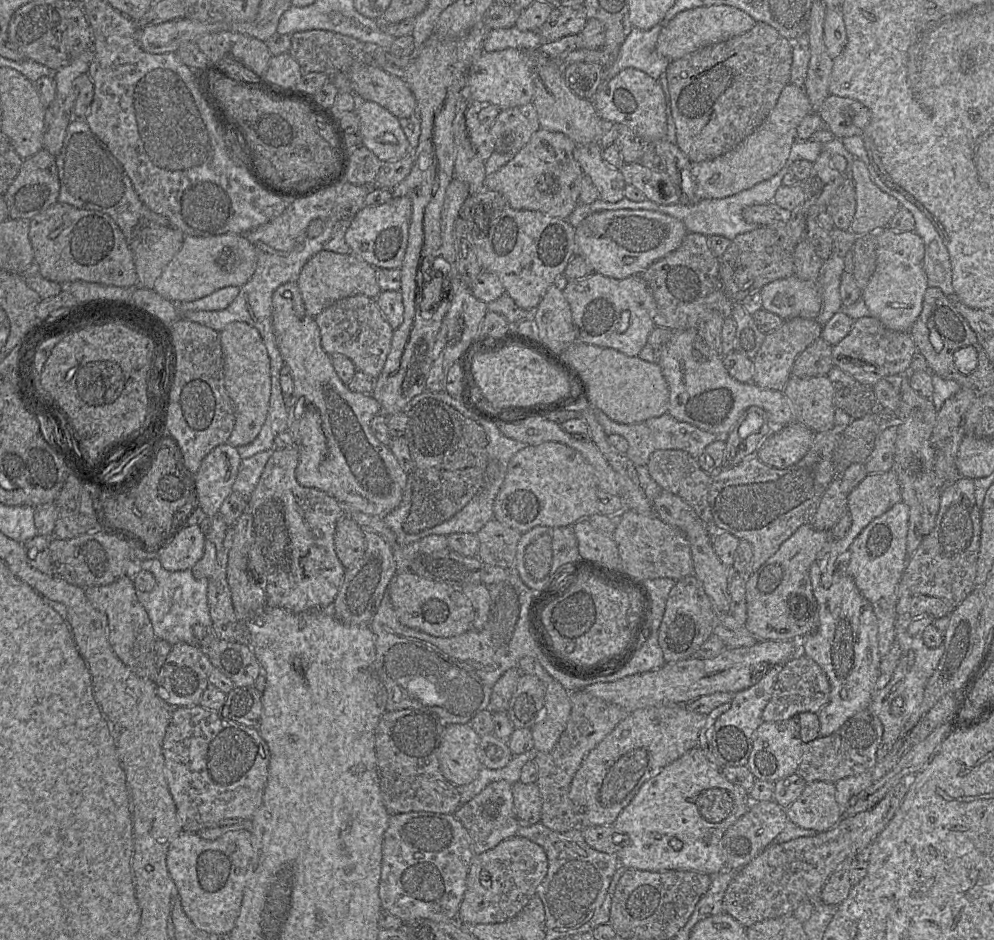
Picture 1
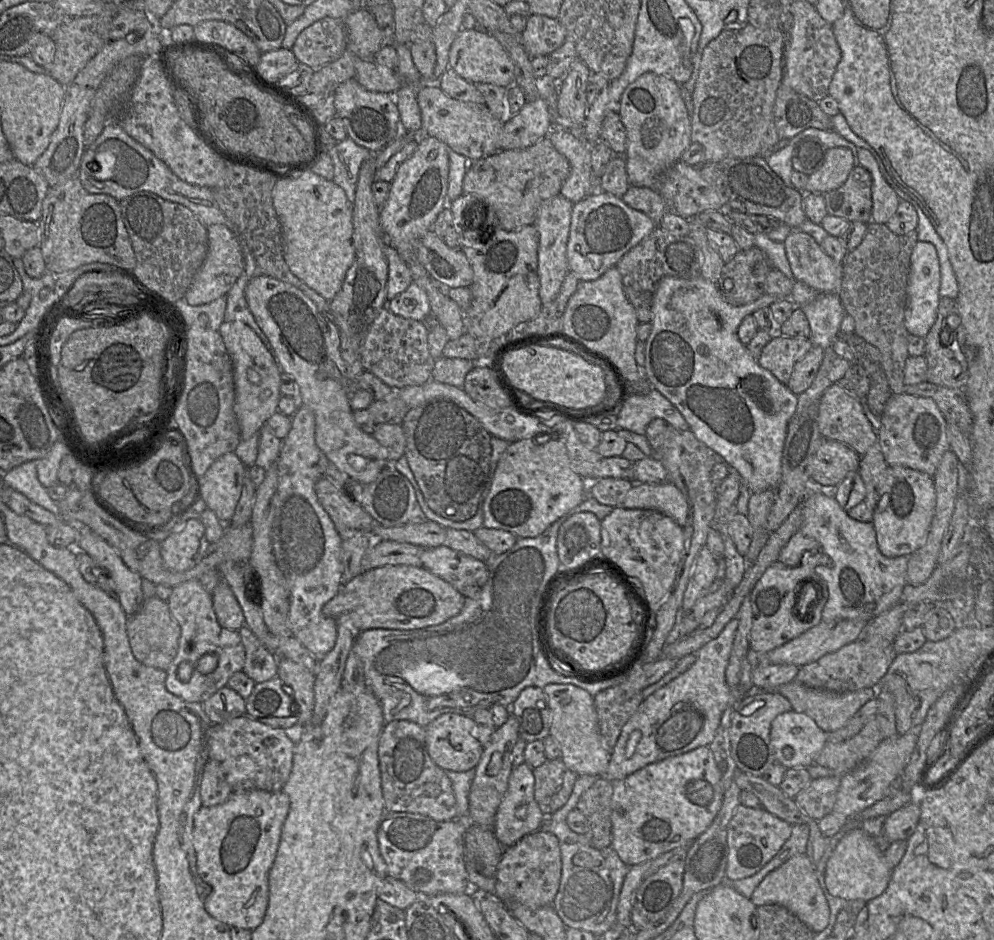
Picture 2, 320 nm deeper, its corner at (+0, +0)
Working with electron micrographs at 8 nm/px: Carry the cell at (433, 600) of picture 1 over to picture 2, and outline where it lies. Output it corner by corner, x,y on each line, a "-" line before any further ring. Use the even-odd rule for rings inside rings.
389,565
361,572
323,607
322,613
359,633
368,629
413,630
434,626
460,613
465,597
423,567

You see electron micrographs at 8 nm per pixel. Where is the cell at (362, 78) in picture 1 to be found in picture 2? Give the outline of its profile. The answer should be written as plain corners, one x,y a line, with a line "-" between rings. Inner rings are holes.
423,83
417,91
417,102
425,135
437,138
456,153
471,160
479,160
501,151
500,137
504,122
495,118
485,105
451,98
437,83

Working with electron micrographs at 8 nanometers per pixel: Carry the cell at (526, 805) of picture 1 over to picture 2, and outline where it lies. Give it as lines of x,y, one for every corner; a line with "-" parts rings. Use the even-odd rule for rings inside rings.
560,758
533,768
534,798
545,817
558,811
569,799
578,777

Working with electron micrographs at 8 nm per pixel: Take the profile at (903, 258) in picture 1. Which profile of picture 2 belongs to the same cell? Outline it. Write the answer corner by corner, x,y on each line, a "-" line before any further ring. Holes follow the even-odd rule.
918,241
911,255
904,316
905,327
911,335
924,338
934,325
938,314
940,283
940,263
935,246
930,242

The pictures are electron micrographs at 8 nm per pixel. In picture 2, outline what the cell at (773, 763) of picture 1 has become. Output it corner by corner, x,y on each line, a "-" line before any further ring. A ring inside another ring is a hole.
790,710
772,721
770,740
776,763
787,769
809,767
827,743
827,733
807,714

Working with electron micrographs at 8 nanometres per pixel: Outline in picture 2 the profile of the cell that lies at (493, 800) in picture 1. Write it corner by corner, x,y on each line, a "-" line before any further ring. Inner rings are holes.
522,763
512,768
492,829
503,848
513,846
524,836
539,830
544,822
545,816
534,798
534,782
533,769
528,764

